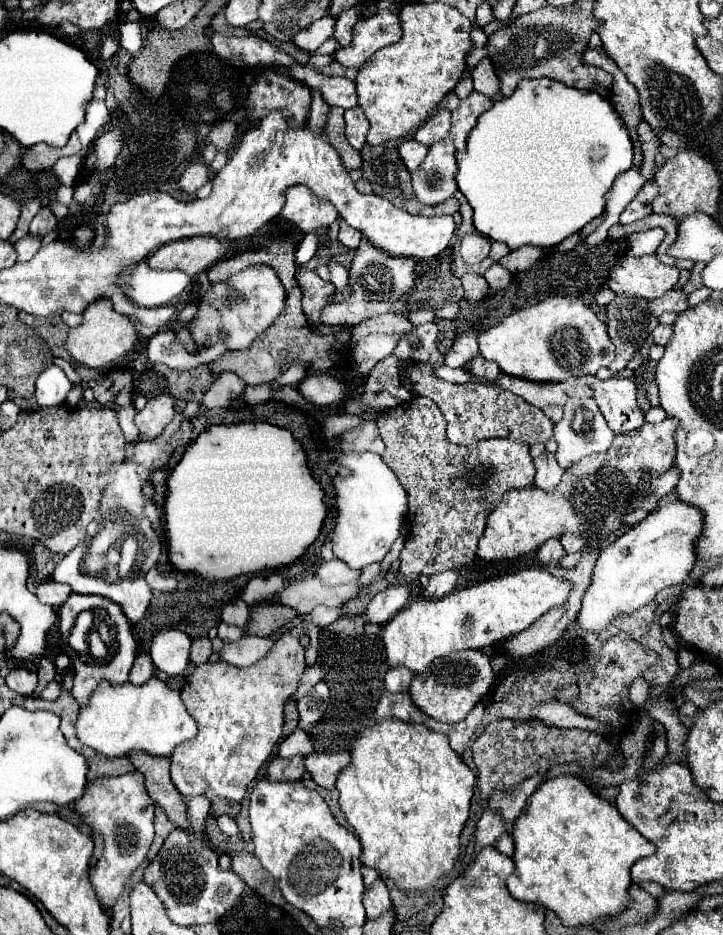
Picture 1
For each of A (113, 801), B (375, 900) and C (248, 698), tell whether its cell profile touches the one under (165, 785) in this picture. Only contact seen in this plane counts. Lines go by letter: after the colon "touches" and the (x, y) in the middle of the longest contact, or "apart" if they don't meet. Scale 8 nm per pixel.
A: touches (145, 787)
B: apart
C: touches (173, 782)

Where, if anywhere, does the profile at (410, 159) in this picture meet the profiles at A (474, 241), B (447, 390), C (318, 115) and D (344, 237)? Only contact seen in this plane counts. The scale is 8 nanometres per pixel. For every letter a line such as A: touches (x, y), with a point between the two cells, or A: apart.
A: apart
B: apart
C: apart
D: apart

